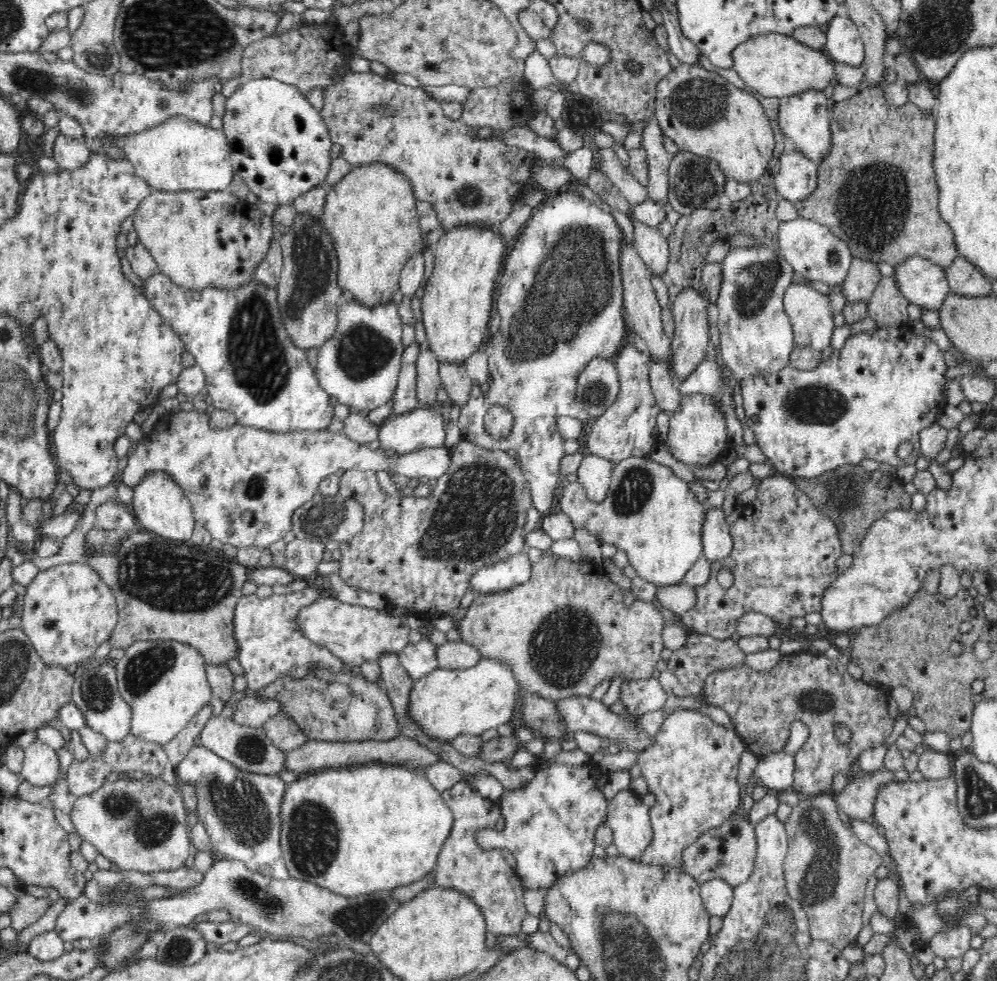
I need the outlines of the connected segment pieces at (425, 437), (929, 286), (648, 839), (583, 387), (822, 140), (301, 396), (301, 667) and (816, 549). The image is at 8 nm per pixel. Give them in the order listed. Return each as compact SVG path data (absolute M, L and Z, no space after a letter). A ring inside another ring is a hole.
M416 407L409 413L390 416L385 422L382 422L379 425L379 434L375 446L385 450L393 450L399 455L419 451L423 448L445 447L446 427L446 420L438 410Z
M914 255L894 264L894 282L902 296L908 298L912 304L917 304L926 310L938 310L946 294L951 293L948 279L944 275L944 267Z
M620 791L610 800L606 810L606 826L612 833L612 843L619 851L620 856L638 860L641 854L652 844L653 831L649 815L649 806L633 791Z
M594 357L575 383L575 396L590 417L598 418L618 398L618 373L613 361Z
M808 88L798 95L782 100L778 112L778 123L784 136L794 142L797 150L818 165L819 160L827 153L831 138L830 115L828 115L824 91L818 91L818 88Z
M159 270L150 273L147 278L142 278L142 280L146 298L149 299L161 317L168 321L169 325L173 327L173 330L176 330L177 335L185 345L185 351L194 356L196 364L204 371L205 387L207 388L207 394L214 408L233 412L236 416L237 424L267 431L320 431L330 426L330 422L332 422L332 417L334 416L334 406L330 403L331 396L318 384L314 369L308 363L305 350L296 349L290 342L290 339L288 339L285 330L283 330L282 315L280 315L280 307L278 307L277 289L272 289L254 278L248 284L232 290L210 287L205 289L186 289L185 287L174 284L170 278L164 276Z
M308 586L301 592L292 592L291 594L272 594L268 598L258 598L256 594L250 596L242 596L238 605L234 610L234 636L237 639L240 652L237 654L237 660L244 669L246 680L248 681L248 689L258 692L279 679L300 680L305 678L306 674L310 674L310 670L323 668L329 672L342 672L341 658L333 654L329 648L322 646L321 643L314 643L312 639L306 636L299 624L299 615L314 602L320 601L320 594L316 592L316 587Z
M773 473L772 476L761 479L760 486L758 486L758 494L752 496L752 500L744 506L738 506L738 510L728 518L728 526L730 527L730 534L732 540L732 550L730 554L724 558L724 560L718 560L716 563L711 564L711 576L706 583L695 588L696 590L696 605L688 612L679 616L679 621L682 625L688 629L692 629L694 633L705 634L710 637L718 638L720 641L724 641L730 638L737 629L738 618L744 617L747 613L758 612L770 617L770 619L776 621L778 625L782 626L784 634L787 636L792 631L790 623L792 619L803 618L806 614L818 613L822 608L822 600L824 592L837 580L838 570L836 567L836 561L842 556L841 545L836 534L835 526L833 522L829 520L822 512L811 506L811 499L807 494L802 492L802 489L798 489L792 482L791 478L786 476L777 475ZM728 569L734 575L734 584L730 588L722 588L718 584L717 576L721 570Z

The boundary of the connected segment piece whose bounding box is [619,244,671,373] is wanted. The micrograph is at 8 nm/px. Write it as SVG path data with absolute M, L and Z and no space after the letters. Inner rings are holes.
M624 244L622 246L622 276L619 278L620 281L622 281L622 308L623 308L623 316L625 322L627 322L631 326L631 330L633 335L638 334L644 340L646 341L646 346L648 347L648 354L653 358L653 360L661 360L662 364L668 365L668 371L671 373L671 370L669 370L669 356L671 354L671 339L668 335L666 335L666 332L664 332L664 323L662 323L662 310L663 308L658 305L658 298L656 297L656 293L654 292L654 288L652 287L652 284L650 283L650 279L656 276L656 274L653 274L653 271L649 269L649 267L646 266L646 263L640 258L640 255L636 252L636 249L632 248L632 245L630 244Z

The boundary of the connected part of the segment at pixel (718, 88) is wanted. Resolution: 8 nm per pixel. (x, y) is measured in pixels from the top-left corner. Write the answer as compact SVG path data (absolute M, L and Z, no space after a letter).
M674 63L673 70L655 86L654 120L664 136L672 138L679 151L693 154L718 164L722 173L738 182L752 182L766 174L775 148L775 137L762 104L750 91L740 90L717 72L707 72L701 66Z

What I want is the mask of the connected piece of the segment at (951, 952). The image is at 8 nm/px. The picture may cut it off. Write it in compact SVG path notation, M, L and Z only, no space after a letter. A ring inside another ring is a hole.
M957 924L953 928L936 932L928 944L935 956L944 959L960 958L971 948L970 939L972 936L972 931L967 925Z

